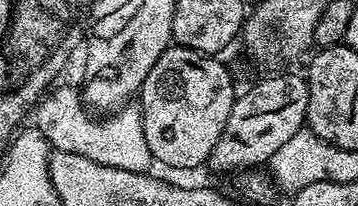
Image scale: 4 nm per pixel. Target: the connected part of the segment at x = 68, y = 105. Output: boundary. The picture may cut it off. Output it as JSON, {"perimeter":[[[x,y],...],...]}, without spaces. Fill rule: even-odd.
{"perimeter":[[[58,86],[44,94],[33,110],[34,129],[43,133],[52,151],[77,152],[77,156],[89,156],[97,164],[109,164],[109,168],[125,168],[129,172],[152,169],[149,144],[145,144],[143,112],[138,105],[124,104],[106,116],[92,116],[80,91],[78,94],[71,86]]]}

